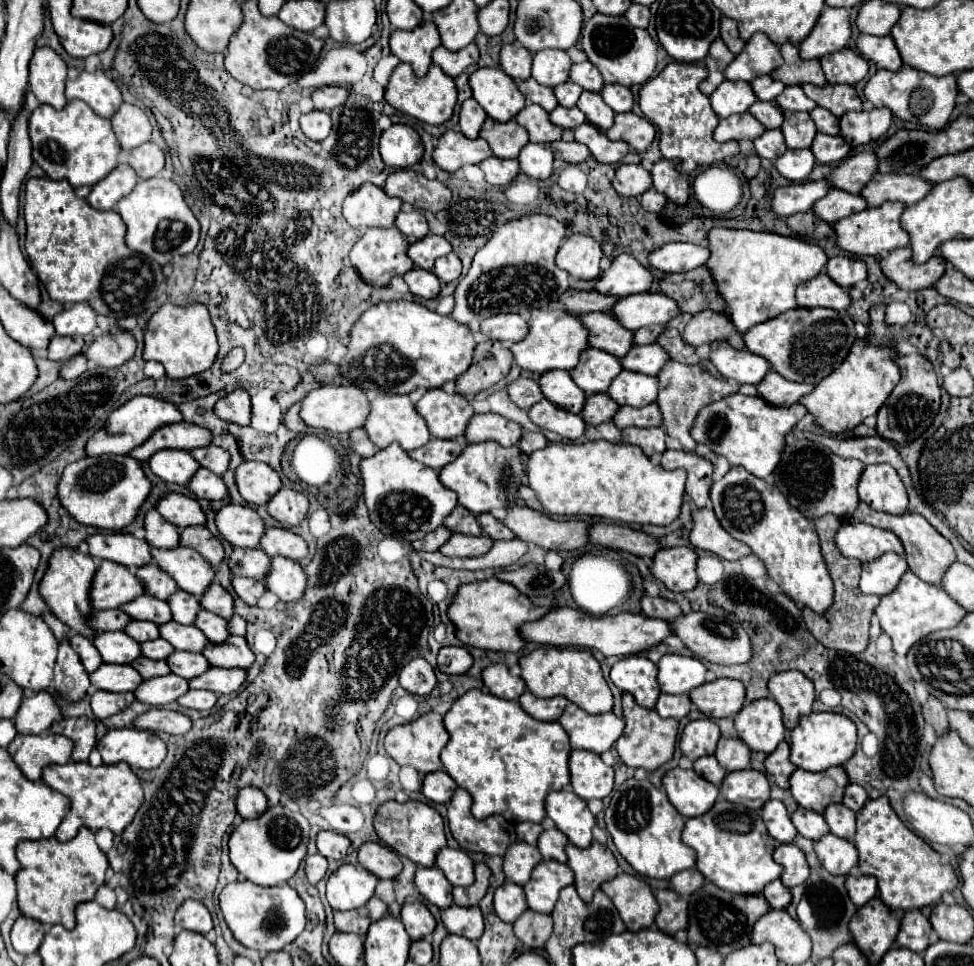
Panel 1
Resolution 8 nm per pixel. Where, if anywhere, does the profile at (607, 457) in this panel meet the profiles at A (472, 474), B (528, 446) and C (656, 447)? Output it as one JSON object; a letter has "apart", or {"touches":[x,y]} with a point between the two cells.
{"A":{"touches":[524,472]},"B":{"touches":[538,449]},"C":{"touches":[641,450]}}

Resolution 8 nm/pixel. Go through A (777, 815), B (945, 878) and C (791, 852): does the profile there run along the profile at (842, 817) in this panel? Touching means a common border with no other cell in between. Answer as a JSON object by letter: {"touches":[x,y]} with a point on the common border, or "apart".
{"A":"apart","B":{"touches":[855,827]},"C":"apart"}

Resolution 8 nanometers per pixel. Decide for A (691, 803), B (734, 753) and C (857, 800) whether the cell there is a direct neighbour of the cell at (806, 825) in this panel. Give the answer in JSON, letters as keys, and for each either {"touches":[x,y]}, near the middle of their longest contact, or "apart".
{"A":"apart","B":"apart","C":"apart"}

